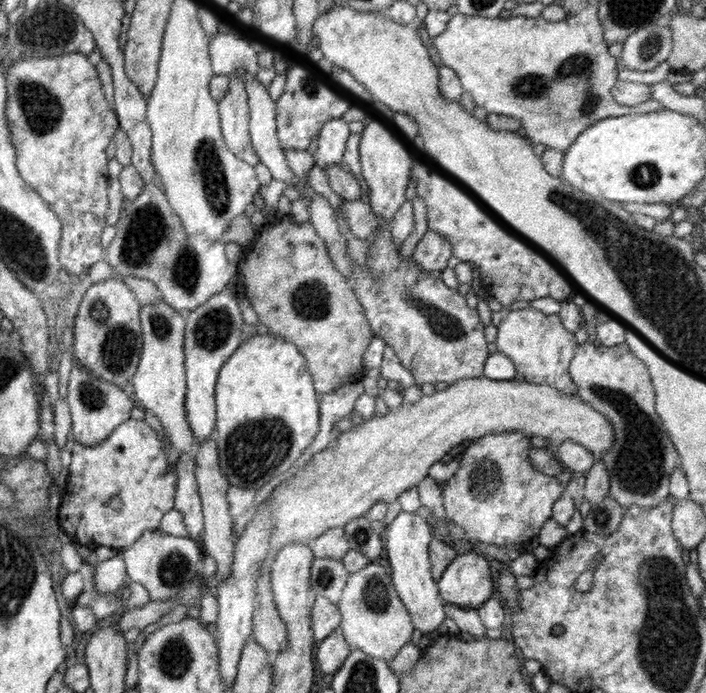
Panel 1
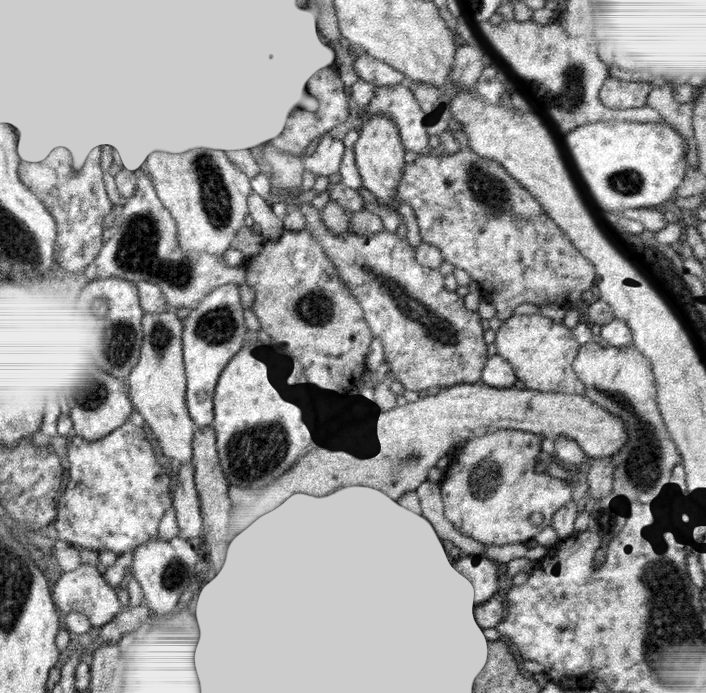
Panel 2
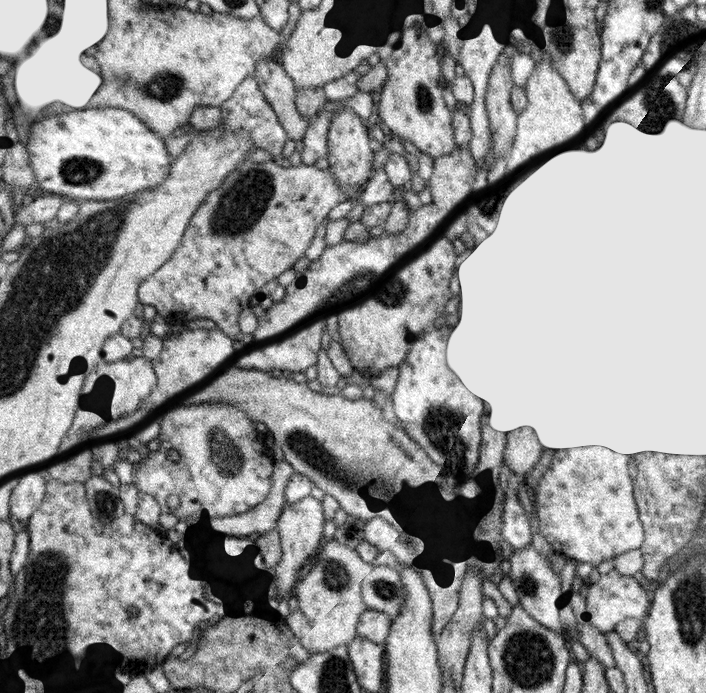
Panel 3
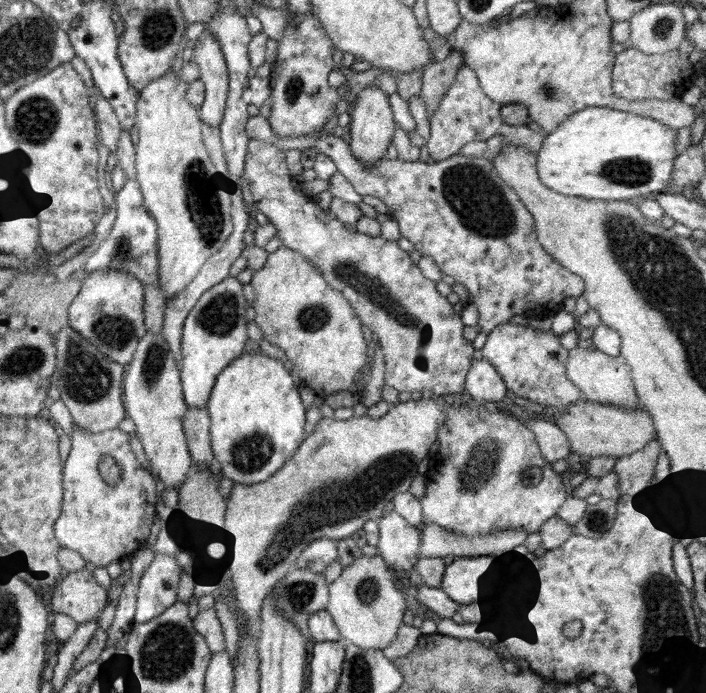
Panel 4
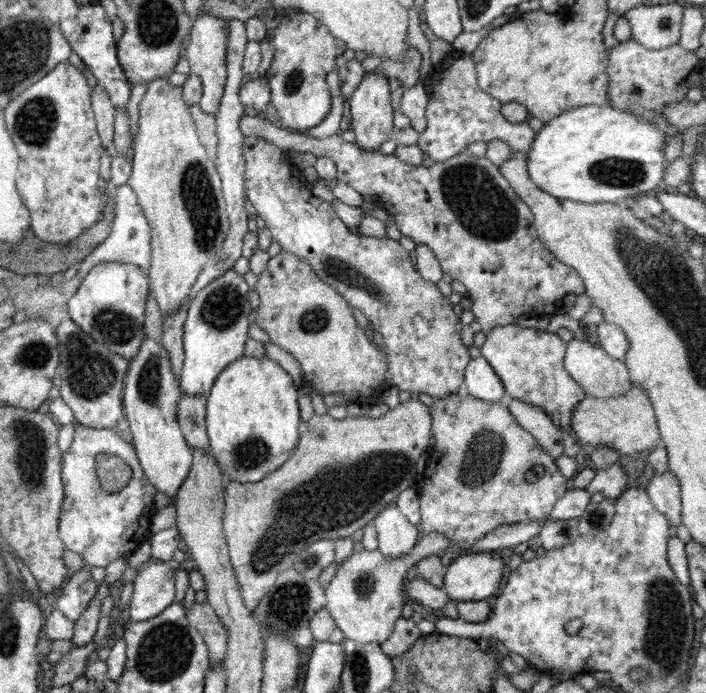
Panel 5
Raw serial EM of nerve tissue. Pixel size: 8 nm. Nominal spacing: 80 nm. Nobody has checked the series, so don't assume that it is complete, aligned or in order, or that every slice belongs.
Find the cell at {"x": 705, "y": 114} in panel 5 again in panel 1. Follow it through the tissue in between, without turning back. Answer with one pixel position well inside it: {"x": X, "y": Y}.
{"x": 558, "y": 77}

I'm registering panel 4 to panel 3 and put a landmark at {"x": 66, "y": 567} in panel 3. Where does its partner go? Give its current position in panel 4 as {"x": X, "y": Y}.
{"x": 639, "y": 584}

